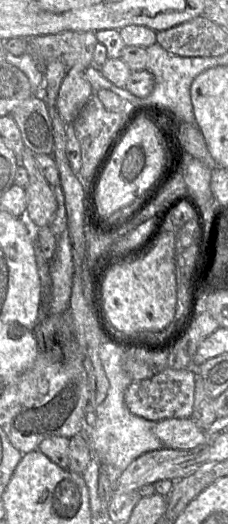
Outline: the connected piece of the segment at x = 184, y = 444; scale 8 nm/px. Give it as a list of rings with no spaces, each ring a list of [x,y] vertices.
[[[191,418],[156,421],[155,434],[164,447],[174,450],[190,450],[205,441],[205,431]]]

